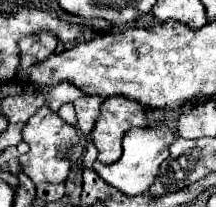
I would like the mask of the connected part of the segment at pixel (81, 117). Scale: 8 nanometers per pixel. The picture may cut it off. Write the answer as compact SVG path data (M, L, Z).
M82 96L78 100L72 102L74 104L74 110L76 110L76 118L78 118L78 128L82 130L82 134L86 138L90 138L90 132L100 116L100 104L102 104L102 98L98 96Z

